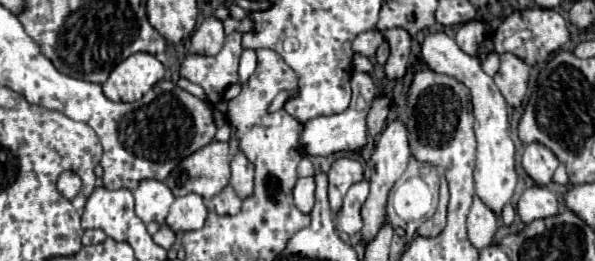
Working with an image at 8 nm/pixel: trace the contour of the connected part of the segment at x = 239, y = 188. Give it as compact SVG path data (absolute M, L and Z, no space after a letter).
M238 152L232 162L232 178L230 178L230 186L236 190L238 198L248 198L254 192L254 164L242 154Z

